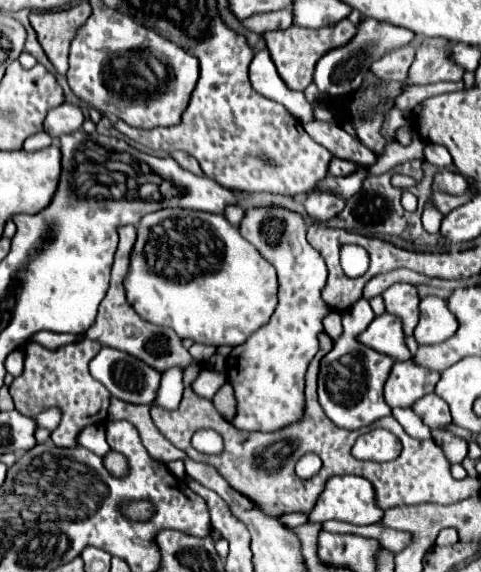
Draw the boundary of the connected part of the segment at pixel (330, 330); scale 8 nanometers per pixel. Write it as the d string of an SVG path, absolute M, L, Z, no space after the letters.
M331 311L323 319L323 329L331 339L337 339L341 335L341 317L337 311Z

